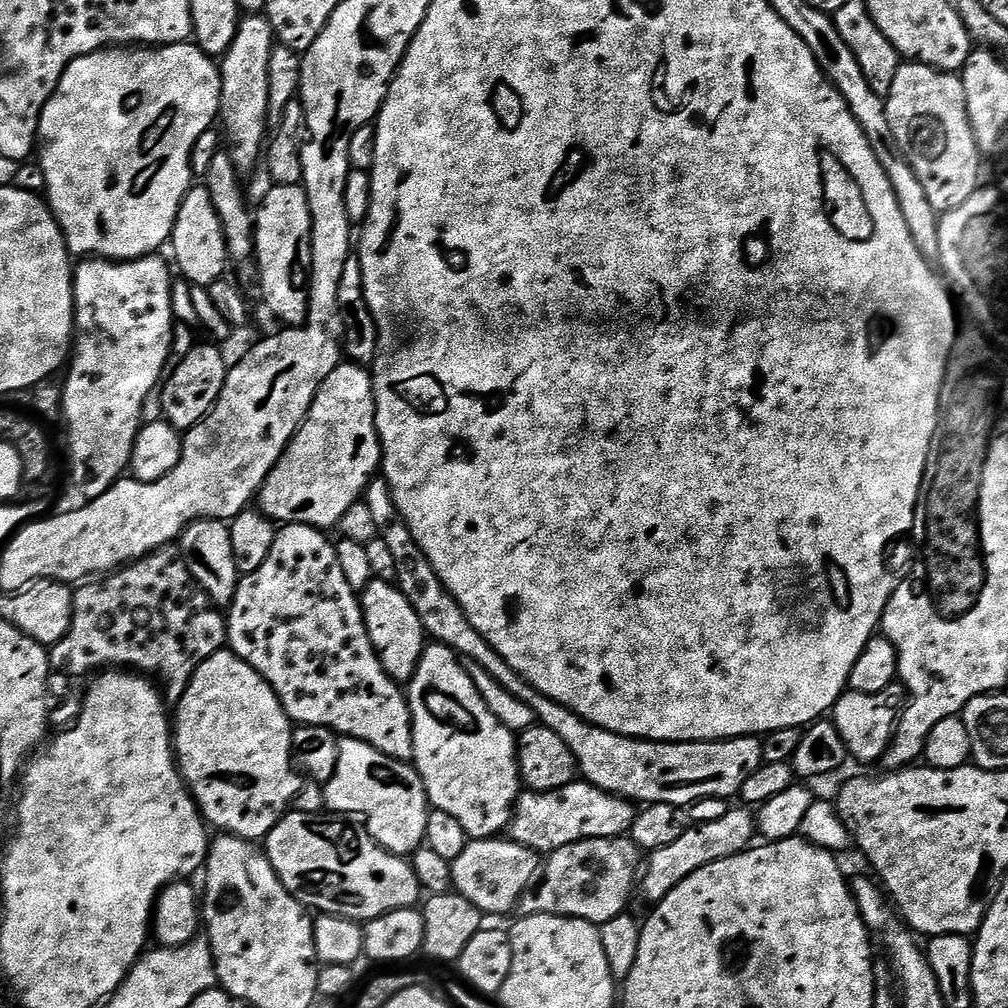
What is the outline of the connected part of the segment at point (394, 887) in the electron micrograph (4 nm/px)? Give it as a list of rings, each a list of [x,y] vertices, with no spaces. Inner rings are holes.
[[[289,810],[285,812],[283,818],[276,823],[274,830],[270,830],[270,834],[266,838],[266,855],[268,861],[274,866],[274,870],[278,874],[278,878],[286,886],[286,890],[295,900],[300,901],[305,908],[315,910],[320,914],[327,914],[329,916],[344,916],[347,920],[354,920],[357,922],[367,922],[378,918],[387,912],[393,912],[399,908],[416,908],[422,900],[422,889],[418,878],[414,874],[411,863],[405,857],[396,856],[393,852],[388,852],[373,840],[372,835],[368,833],[363,827],[355,828],[355,823],[349,822],[344,818],[332,818],[336,820],[323,820],[324,816],[320,814],[313,814],[311,812],[302,812],[299,810]]]

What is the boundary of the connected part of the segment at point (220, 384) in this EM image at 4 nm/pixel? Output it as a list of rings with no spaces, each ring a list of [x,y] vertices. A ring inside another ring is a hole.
[[[207,343],[208,344],[200,344],[197,348],[190,349],[189,352],[181,358],[180,365],[178,365],[176,369],[173,367],[171,371],[167,373],[166,379],[159,389],[160,411],[163,419],[177,430],[187,430],[195,426],[195,424],[199,424],[203,416],[205,416],[218,402],[218,398],[224,389],[224,383],[228,377],[228,370],[230,367],[229,361],[224,361],[224,356],[216,349],[219,347],[217,347],[215,343]]]

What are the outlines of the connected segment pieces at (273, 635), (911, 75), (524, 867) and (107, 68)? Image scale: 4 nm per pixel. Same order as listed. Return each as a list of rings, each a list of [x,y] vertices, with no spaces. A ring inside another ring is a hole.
[[[285,524],[279,529],[274,538],[274,547],[270,549],[270,554],[266,557],[266,562],[258,566],[256,572],[251,572],[248,576],[241,576],[240,584],[236,588],[236,593],[232,603],[226,609],[226,623],[228,625],[227,647],[238,658],[242,658],[274,690],[274,694],[280,700],[280,705],[284,708],[284,713],[292,721],[293,725],[309,724],[310,726],[326,726],[331,732],[339,734],[349,740],[361,740],[374,750],[386,754],[395,760],[411,761],[414,750],[414,738],[412,737],[412,712],[408,709],[408,698],[405,689],[391,680],[382,670],[382,662],[378,662],[378,654],[370,642],[370,634],[366,634],[366,622],[360,609],[360,598],[357,592],[346,582],[346,574],[342,574],[342,566],[338,566],[338,554],[336,545],[330,539],[327,540],[325,533],[319,528],[302,526],[301,524]]]
[[[901,63],[898,74],[894,74],[894,86],[890,86],[890,94],[886,98],[886,114],[890,118],[890,130],[894,130],[894,138],[898,138],[902,154],[906,154],[906,162],[910,162],[914,174],[918,174],[922,190],[926,190],[930,206],[934,206],[934,210],[941,214],[958,210],[958,206],[962,206],[962,202],[974,195],[982,184],[982,155],[970,128],[963,79],[951,72],[939,72],[925,64]]]
[[[511,838],[469,840],[466,850],[462,850],[462,854],[450,863],[453,889],[462,898],[474,902],[482,914],[488,915],[489,912],[492,916],[504,916],[508,911],[511,913],[542,867],[538,853],[515,844]]]
[[[195,42],[165,44],[163,46],[109,46],[85,56],[74,58],[62,74],[58,86],[40,115],[36,140],[38,163],[46,174],[46,203],[56,215],[58,226],[68,243],[68,251],[76,258],[99,258],[101,260],[137,260],[143,256],[159,253],[160,247],[172,239],[174,222],[186,194],[194,187],[194,174],[190,170],[190,154],[194,142],[202,138],[217,123],[220,114],[220,69],[217,61],[208,56]]]

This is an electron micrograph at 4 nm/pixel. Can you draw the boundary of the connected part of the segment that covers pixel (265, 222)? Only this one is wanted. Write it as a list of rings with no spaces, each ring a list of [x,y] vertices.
[[[281,184],[269,187],[269,192],[265,194],[264,201],[260,204],[260,209],[257,207],[254,212],[254,227],[256,230],[256,250],[254,253],[254,264],[255,267],[258,269],[258,276],[260,272],[260,292],[264,295],[264,304],[266,307],[269,308],[270,311],[273,312],[274,315],[277,316],[278,319],[281,321],[279,322],[281,325],[284,326],[300,326],[303,325],[304,321],[308,319],[308,275],[310,274],[310,242],[312,241],[312,219],[310,218],[310,202],[308,201],[308,196],[304,192],[303,187],[300,184],[295,184],[294,186],[282,186]]]

